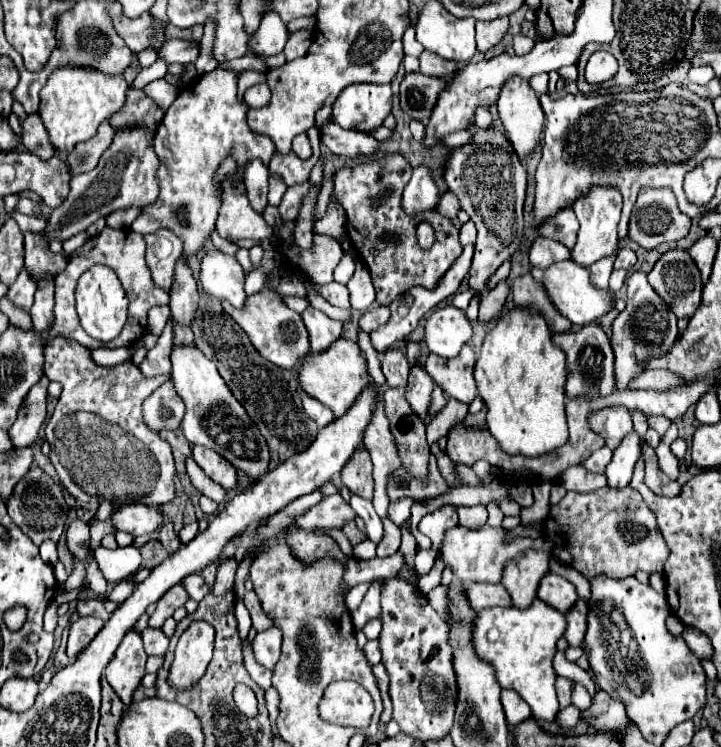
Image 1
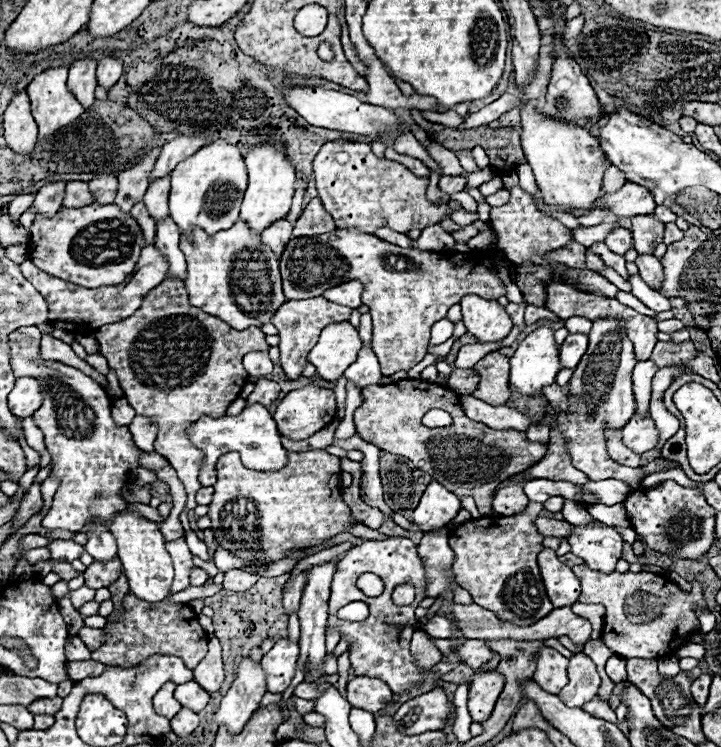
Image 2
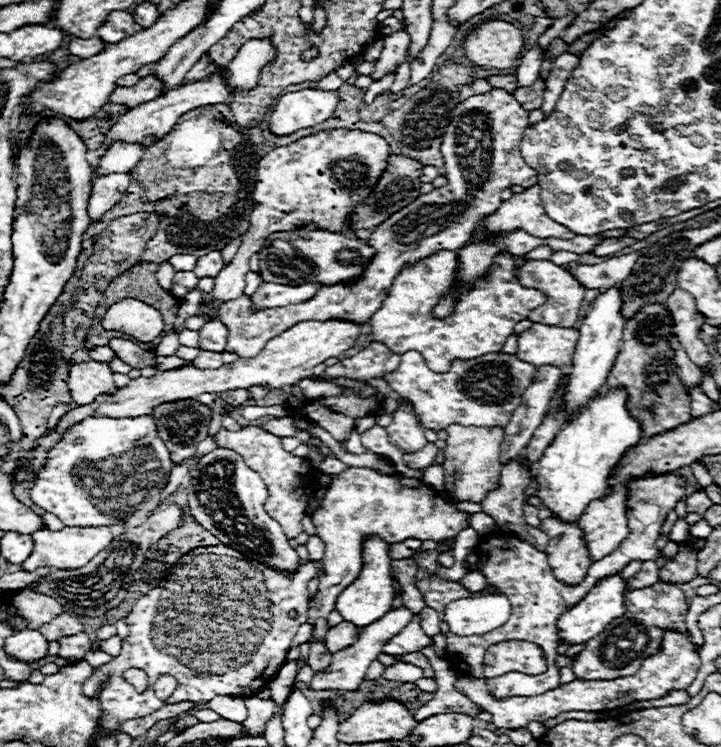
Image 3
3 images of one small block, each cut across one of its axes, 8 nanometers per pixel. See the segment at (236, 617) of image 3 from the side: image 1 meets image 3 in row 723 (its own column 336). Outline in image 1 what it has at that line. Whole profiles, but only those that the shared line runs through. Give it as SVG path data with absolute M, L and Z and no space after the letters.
M352 84L332 106L332 122L370 134L380 128L392 110L390 84Z

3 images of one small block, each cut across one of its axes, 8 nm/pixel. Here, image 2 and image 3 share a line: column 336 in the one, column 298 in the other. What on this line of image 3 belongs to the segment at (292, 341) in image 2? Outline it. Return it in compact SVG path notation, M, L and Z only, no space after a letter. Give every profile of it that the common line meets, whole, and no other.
M494 88L486 94L476 94L466 98L464 102L460 102L454 108L454 118L452 122L446 126L446 134L442 136L442 158L444 158L444 168L446 168L446 178L448 184L432 190L430 194L422 194L418 196L410 206L398 210L398 214L392 214L386 222L382 222L380 226L376 226L376 230L372 232L372 236L366 240L368 246L372 246L376 250L374 258L368 262L366 270L362 272L362 276L356 282L350 284L332 284L332 286L322 286L322 290L318 290L318 294L314 298L310 298L310 302L302 302L302 304L294 304L294 306L282 306L282 308L264 308L264 310L252 310L252 300L242 294L242 298L236 300L228 300L222 304L220 308L220 322L226 324L228 328L228 342L224 352L234 352L240 358L252 358L256 354L260 354L266 346L266 342L278 334L282 334L282 330L288 330L290 326L302 322L302 320L326 320L326 318L350 318L352 322L368 322L374 312L380 310L396 274L406 266L406 264L416 264L422 258L428 258L430 254L438 252L438 250L458 250L464 246L464 242L470 238L474 226L486 216L492 214L494 210L498 210L500 206L500 192L512 186L522 186L522 188L530 188L534 184L538 184L536 172L524 162L524 158L520 156L520 140L522 134L528 126L528 110L524 110L520 106L520 102L514 98L514 94L502 90L502 88Z

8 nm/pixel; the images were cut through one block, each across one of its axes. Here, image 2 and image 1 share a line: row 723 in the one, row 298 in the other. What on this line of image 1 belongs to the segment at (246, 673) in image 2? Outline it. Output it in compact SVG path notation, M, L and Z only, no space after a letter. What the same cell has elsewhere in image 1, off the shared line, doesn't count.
M206 250L202 258L200 282L210 296L226 300L234 308L244 308L248 298L244 292L244 276L246 274L236 256L228 256L220 250Z

